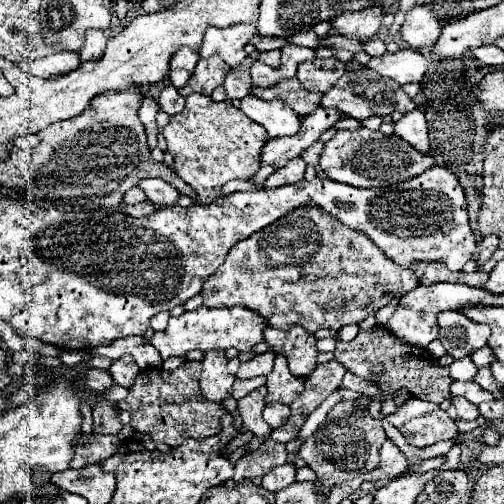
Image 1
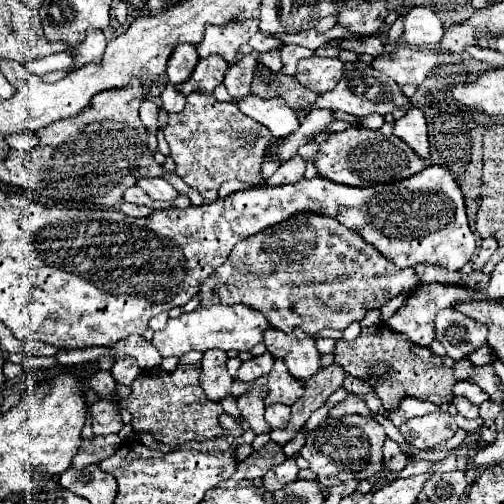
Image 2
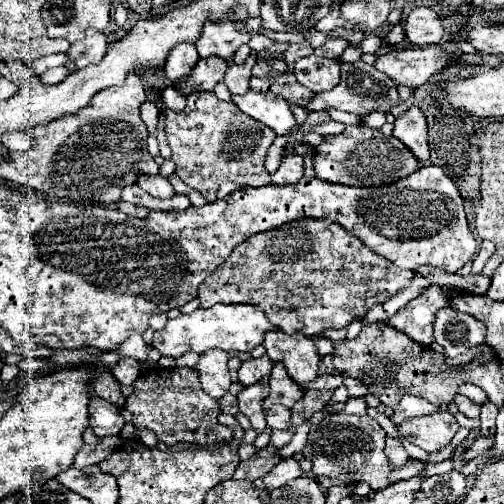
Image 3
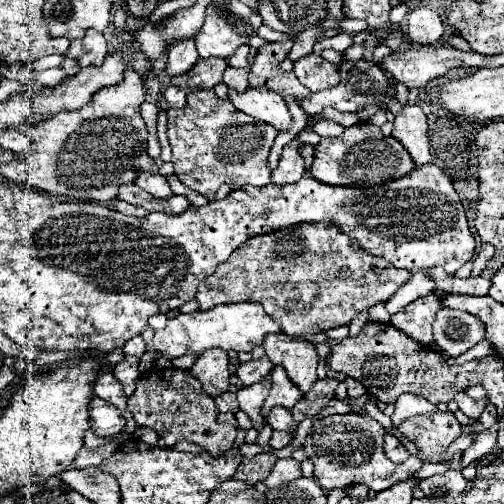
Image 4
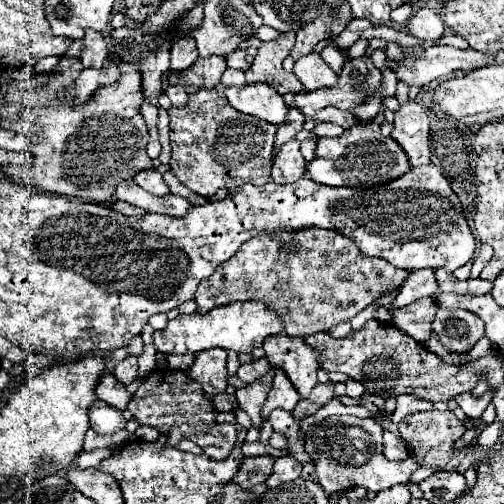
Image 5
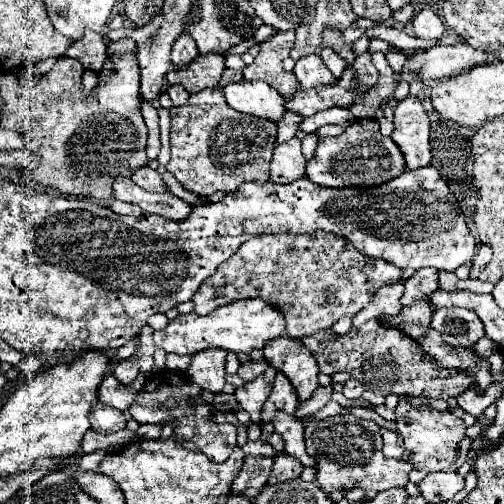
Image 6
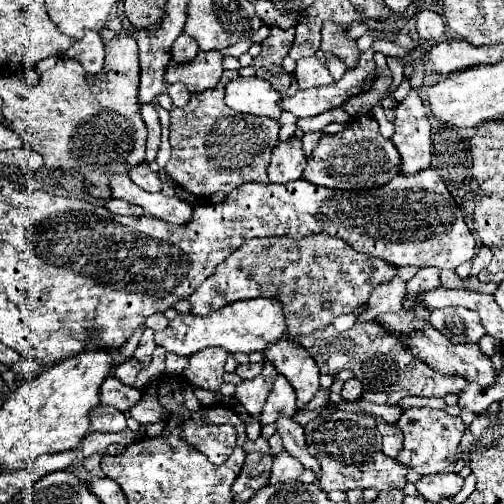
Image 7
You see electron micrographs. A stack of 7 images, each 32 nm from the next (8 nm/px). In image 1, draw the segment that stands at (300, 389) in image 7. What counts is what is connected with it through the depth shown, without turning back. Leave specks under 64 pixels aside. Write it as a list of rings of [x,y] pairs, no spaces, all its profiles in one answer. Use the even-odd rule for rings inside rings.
[[[268,326],[264,330],[264,340],[274,354],[282,354],[288,360],[288,368],[294,376],[306,378],[316,368],[316,338],[304,332],[300,326],[292,326],[288,332]]]

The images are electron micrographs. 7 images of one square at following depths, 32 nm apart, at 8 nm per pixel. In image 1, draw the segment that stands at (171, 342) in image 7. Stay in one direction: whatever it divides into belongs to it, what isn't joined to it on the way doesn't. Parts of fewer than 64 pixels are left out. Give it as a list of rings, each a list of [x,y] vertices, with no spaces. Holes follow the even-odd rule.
[[[200,306],[192,312],[184,312],[182,316],[170,318],[166,330],[154,332],[152,346],[160,352],[162,360],[170,356],[184,356],[188,350],[228,350],[236,348],[238,352],[252,350],[254,344],[262,342],[262,330],[268,326],[268,322],[254,310],[248,310],[244,306],[232,306],[232,308],[206,308]]]

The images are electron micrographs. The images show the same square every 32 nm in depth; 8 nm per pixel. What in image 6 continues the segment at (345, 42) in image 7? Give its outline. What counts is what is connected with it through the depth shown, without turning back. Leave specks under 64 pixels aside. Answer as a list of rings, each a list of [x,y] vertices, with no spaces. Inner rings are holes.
[[[326,28],[324,34],[322,34],[322,48],[332,48],[338,56],[342,56],[348,64],[352,64],[356,60],[356,54],[354,54],[354,48],[352,44],[346,44],[344,38],[342,38],[342,32],[340,30],[334,30],[334,28]]]

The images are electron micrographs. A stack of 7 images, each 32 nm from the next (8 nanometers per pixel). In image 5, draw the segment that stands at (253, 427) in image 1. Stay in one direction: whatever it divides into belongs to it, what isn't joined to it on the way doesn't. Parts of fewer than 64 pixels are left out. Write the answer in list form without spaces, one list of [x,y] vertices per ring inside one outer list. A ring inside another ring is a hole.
[[[268,372],[264,376],[260,376],[256,382],[252,384],[246,384],[242,388],[236,390],[236,400],[240,404],[240,408],[244,412],[248,412],[248,416],[252,418],[252,424],[256,428],[262,426],[262,416],[260,416],[260,408],[272,388],[272,378],[274,378],[274,372]]]

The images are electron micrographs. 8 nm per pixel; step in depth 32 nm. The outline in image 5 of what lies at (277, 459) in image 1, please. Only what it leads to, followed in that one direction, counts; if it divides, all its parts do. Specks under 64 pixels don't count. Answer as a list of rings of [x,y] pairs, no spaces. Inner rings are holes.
[[[272,456],[244,458],[238,474],[234,476],[234,482],[244,490],[258,486],[258,484],[264,484],[272,472],[272,464],[274,464]]]

